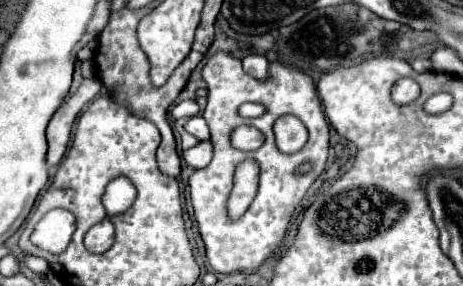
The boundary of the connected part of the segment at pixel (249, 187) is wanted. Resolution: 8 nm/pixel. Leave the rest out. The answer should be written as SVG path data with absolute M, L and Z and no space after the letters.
M246 160L236 170L236 182L228 198L228 216L230 220L238 220L254 200L258 190L258 164L254 160Z

